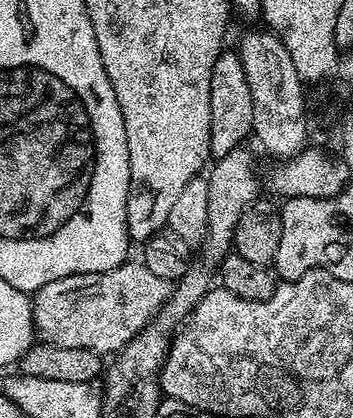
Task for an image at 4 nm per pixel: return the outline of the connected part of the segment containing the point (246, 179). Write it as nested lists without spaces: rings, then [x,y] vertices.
[[[241,145],[230,153],[219,156],[211,164],[207,172],[208,200],[206,201],[206,217],[208,218],[208,232],[202,244],[202,252],[208,259],[221,261],[234,247],[236,226],[244,212],[257,202],[256,195],[262,191],[262,183],[256,180],[256,171],[252,168],[252,155],[247,151],[247,146]]]

